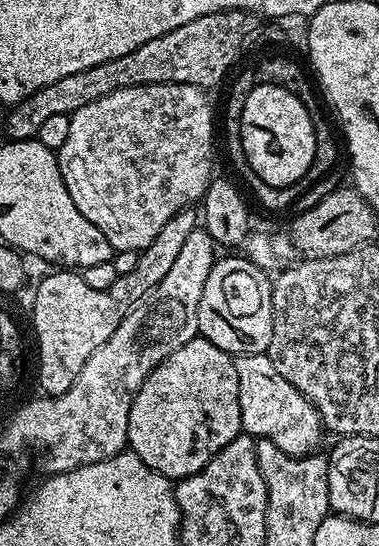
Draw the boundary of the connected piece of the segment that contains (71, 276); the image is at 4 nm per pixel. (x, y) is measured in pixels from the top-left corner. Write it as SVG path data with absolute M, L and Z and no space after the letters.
M191 209L178 211L150 245L139 252L137 265L133 265L131 272L117 275L109 289L93 289L75 269L52 270L55 271L52 275L40 281L31 319L35 322L35 339L39 342L39 383L44 396L54 397L68 391L73 381L77 381L77 373L85 369L85 361L113 337L113 329L117 329L136 303L150 295L165 273L169 273L189 233L197 230L197 215L193 212Z

